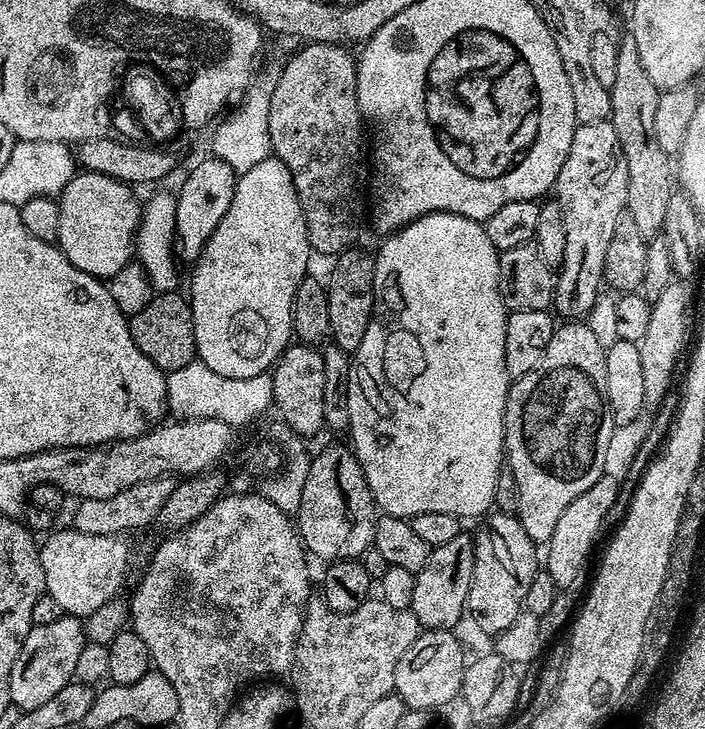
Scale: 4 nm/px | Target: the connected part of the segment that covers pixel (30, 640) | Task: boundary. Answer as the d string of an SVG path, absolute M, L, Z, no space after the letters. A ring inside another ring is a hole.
M64 614L56 622L32 625L26 642L22 642L22 650L18 650L14 670L10 670L8 698L11 707L19 708L21 712L38 710L38 706L50 702L62 686L73 683L74 665L78 663L78 654L82 654L85 643L84 625L79 616Z

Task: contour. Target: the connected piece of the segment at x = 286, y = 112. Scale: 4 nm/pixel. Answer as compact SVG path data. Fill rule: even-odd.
M311 42L300 46L300 49L279 69L277 85L274 86L273 97L270 98L269 134L271 155L282 161L286 170L290 170L290 178L294 178L294 190L298 194L298 202L302 206L302 218L306 218L308 243L313 253L321 252L324 256L335 258L341 252L357 243L356 235L360 232L360 215L366 212L366 121L360 115L358 94L356 93L356 61L357 57L348 53L347 47L338 44L314 44Z

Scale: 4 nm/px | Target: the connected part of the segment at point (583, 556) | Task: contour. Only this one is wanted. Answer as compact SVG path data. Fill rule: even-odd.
M606 474L598 478L598 482L594 482L594 486L586 490L586 494L578 494L578 498L574 498L574 502L570 502L566 510L562 510L562 518L558 518L558 526L554 526L554 534L546 545L548 551L546 570L556 583L557 589L568 590L572 588L571 584L578 583L588 559L592 556L592 547L595 546L596 539L604 528L604 519L620 496L620 484L612 476L615 475Z

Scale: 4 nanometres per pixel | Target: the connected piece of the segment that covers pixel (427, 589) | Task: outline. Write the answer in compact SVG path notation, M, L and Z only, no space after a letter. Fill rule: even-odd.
M461 530L458 538L429 551L426 566L416 572L414 602L410 609L418 618L421 629L452 630L460 619L465 619L470 582L474 578L475 545L475 539L468 536L467 531Z

